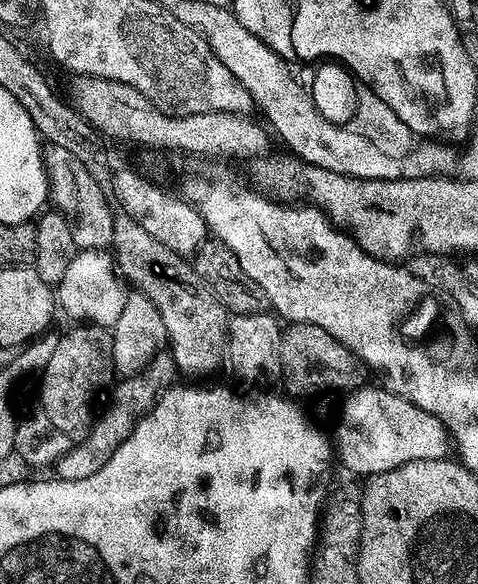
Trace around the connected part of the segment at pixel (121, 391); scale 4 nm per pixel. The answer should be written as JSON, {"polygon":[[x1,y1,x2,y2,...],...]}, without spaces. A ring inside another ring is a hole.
{"polygon":[[158,350,152,355,150,360,132,376,126,376,117,379,116,389,112,392,112,401,104,408,104,413,97,415,92,421,92,429,86,434,84,440,77,440,73,443,71,450,66,454,62,454,54,463,54,476,58,480,81,480,82,478,90,478,90,474,97,472,108,459,111,458,114,450,122,441,134,430,134,426,138,423,147,412,152,409,152,405,160,398,160,393,173,383,172,375,177,375,178,369,171,351]]}

